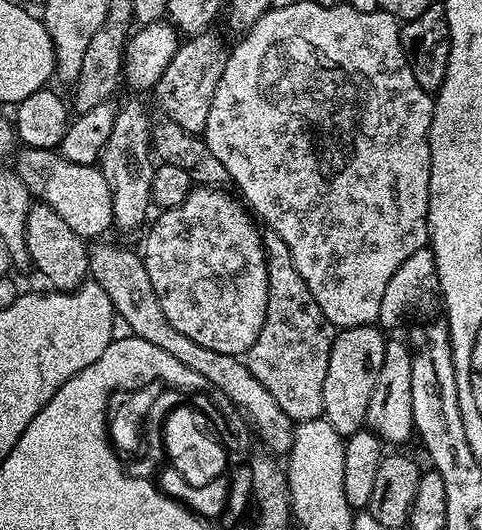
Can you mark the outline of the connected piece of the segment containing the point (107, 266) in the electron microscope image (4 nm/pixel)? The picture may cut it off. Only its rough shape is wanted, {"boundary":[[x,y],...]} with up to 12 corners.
{"boundary":[[95,240],[90,281],[132,335],[242,410],[272,455],[295,423],[238,356],[169,324],[138,253]]}

